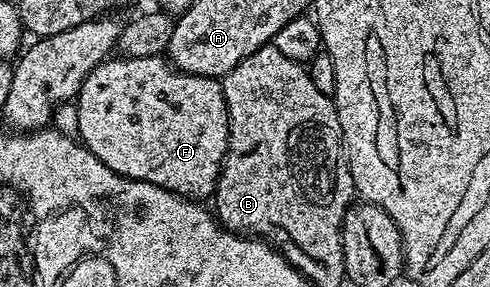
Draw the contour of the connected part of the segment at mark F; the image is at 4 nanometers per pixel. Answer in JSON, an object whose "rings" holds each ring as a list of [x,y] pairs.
{"rings":[[[113,56],[104,62],[100,62],[87,76],[87,80],[81,85],[81,91],[77,93],[75,105],[79,112],[79,128],[77,134],[80,141],[97,157],[111,168],[111,172],[119,172],[128,178],[143,180],[147,184],[155,184],[164,190],[175,192],[181,198],[190,200],[205,200],[212,195],[217,188],[217,181],[221,175],[221,165],[225,159],[225,153],[229,147],[229,117],[227,116],[227,104],[223,96],[223,88],[220,81],[207,76],[195,76],[178,72],[164,57],[155,58],[127,58]]]}

